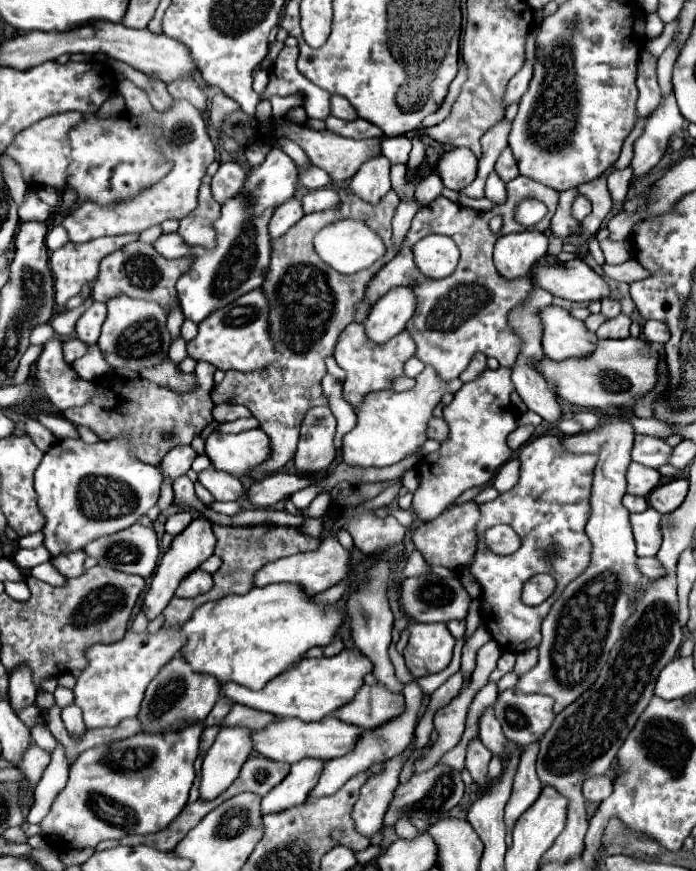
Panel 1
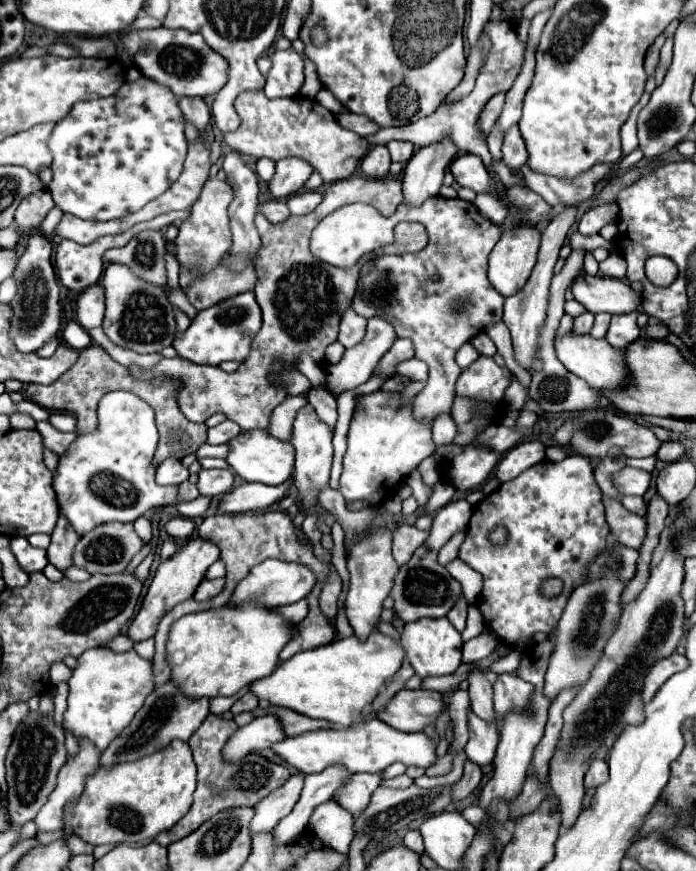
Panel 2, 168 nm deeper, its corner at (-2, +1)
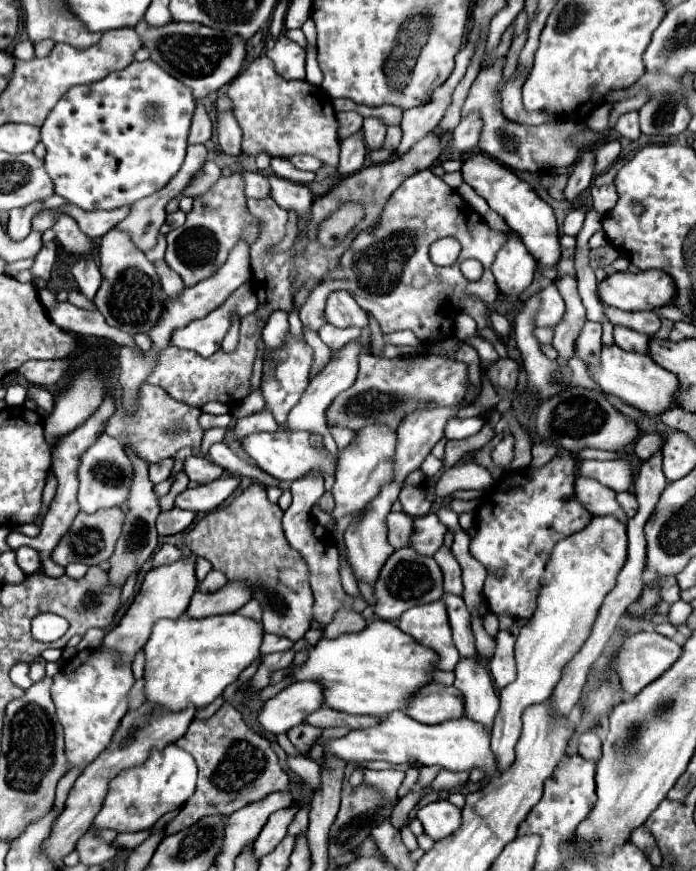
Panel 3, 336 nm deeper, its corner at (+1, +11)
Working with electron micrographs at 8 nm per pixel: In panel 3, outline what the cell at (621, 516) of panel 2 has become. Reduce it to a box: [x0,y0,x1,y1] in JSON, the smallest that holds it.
[575,477,627,521]

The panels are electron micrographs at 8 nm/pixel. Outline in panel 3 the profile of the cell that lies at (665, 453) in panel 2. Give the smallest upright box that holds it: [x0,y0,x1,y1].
[635,433,663,459]

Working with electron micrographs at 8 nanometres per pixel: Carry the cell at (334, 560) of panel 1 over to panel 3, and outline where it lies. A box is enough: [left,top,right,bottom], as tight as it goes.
[185,581,251,619]

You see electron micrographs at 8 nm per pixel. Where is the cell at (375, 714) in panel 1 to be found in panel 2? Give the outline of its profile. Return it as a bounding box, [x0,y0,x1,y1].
[376,691,444,733]

